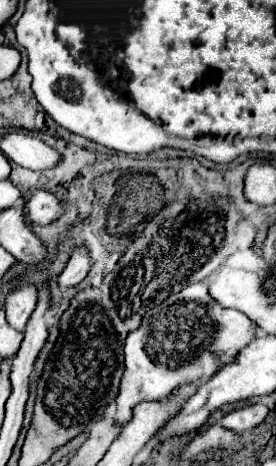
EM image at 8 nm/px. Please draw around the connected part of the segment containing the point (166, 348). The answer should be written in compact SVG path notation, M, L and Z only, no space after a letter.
M204 281L184 287L180 293L176 293L176 299L172 301L168 299L162 305L148 311L142 319L142 325L128 335L124 345L126 371L122 375L120 395L116 399L118 411L114 415L114 423L124 427L132 419L132 409L142 401L168 399L172 391L180 385L200 385L208 381L216 371L220 371L220 367L234 363L240 349L246 347L256 337L256 333L258 333L258 325L236 309L220 307L220 303L216 303L208 295L208 285Z

